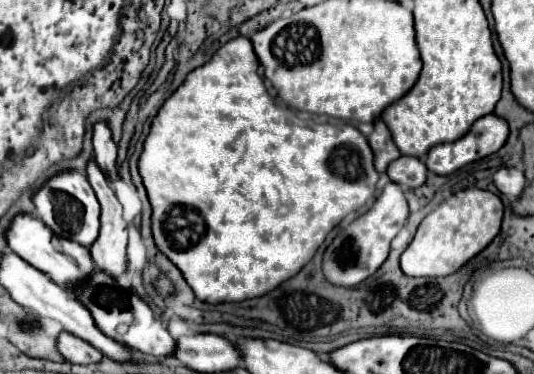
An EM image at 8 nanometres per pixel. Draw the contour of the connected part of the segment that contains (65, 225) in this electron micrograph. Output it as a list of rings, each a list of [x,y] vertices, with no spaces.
[[[77,170],[61,172],[53,176],[35,196],[33,202],[39,212],[39,220],[49,226],[57,236],[69,238],[81,246],[91,246],[99,234],[99,202],[89,186],[85,174]]]

